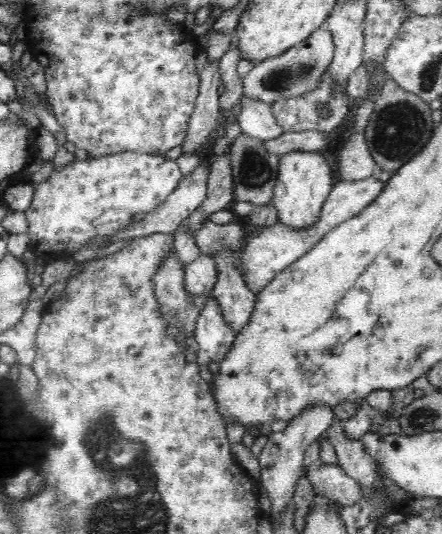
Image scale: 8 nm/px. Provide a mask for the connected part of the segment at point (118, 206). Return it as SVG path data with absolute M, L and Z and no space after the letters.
M134 150L102 155L96 159L76 159L72 164L56 170L42 182L31 182L34 197L24 212L30 247L43 265L52 261L73 258L86 245L106 248L120 240L118 233L125 233L134 222L134 214L150 213L163 204L183 178L179 165L165 155L152 155Z

